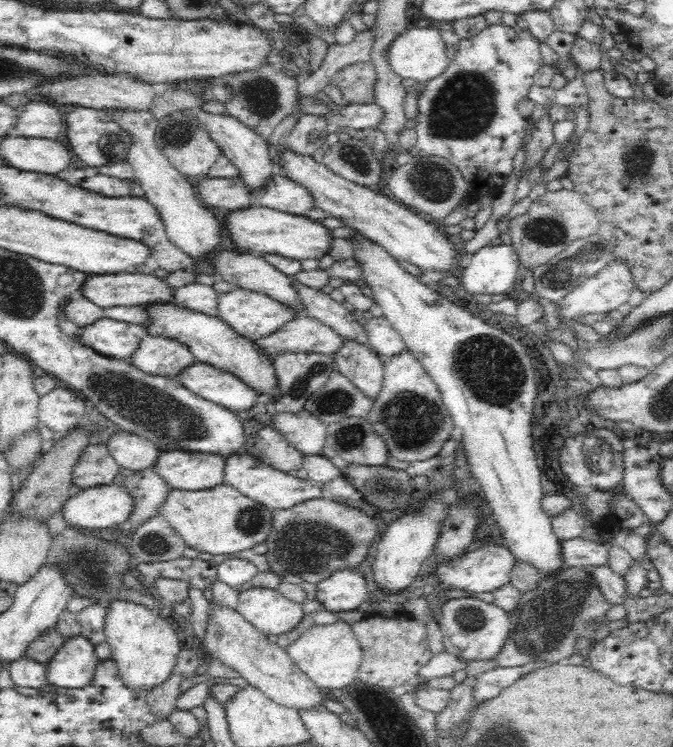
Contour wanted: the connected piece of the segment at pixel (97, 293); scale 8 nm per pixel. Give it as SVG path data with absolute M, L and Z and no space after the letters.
M140 273L90 275L80 289L100 308L174 302L176 288L170 288L163 279Z

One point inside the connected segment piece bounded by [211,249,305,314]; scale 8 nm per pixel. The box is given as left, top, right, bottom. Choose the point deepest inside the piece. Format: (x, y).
(246, 270)

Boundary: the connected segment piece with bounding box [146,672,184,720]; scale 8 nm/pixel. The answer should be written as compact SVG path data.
M172 672L164 682L153 686L147 692L148 711L157 720L166 719L175 709L176 699L180 695L180 683L183 679L182 675Z

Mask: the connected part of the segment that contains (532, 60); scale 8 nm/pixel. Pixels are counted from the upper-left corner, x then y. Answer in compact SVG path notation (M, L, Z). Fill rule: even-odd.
M492 24L476 36L460 40L456 58L449 62L442 74L427 80L423 92L417 96L418 117L414 129L417 143L410 154L414 157L440 156L452 162L468 181L467 199L473 202L482 196L497 193L512 174L512 160L520 148L527 124L516 104L527 98L533 85L532 76L543 66L539 44L518 25Z

